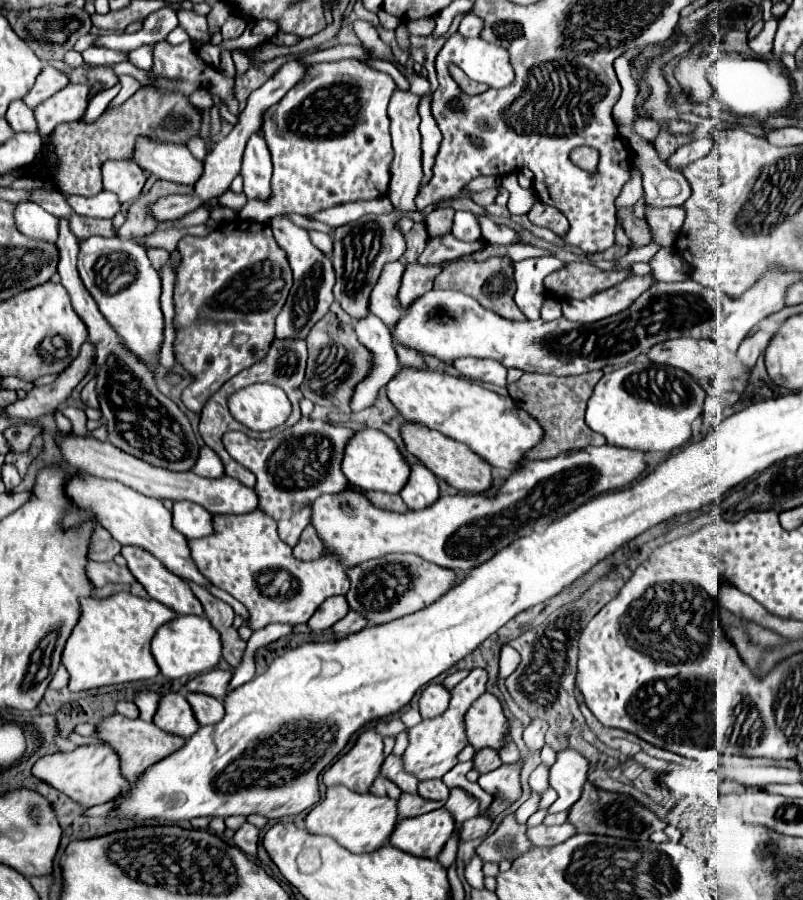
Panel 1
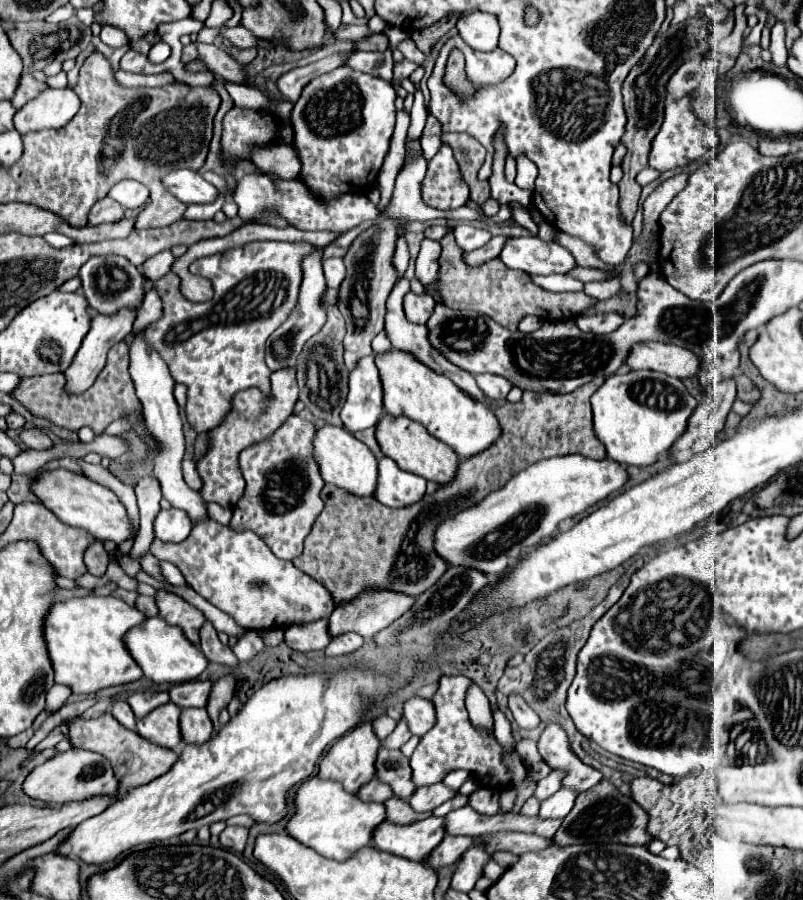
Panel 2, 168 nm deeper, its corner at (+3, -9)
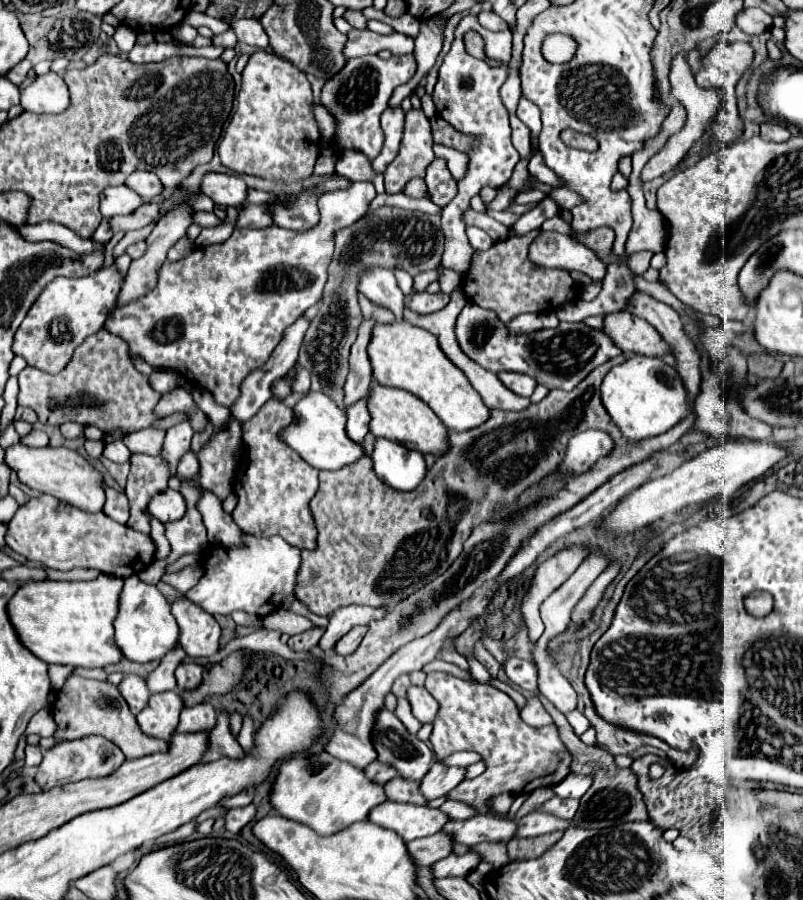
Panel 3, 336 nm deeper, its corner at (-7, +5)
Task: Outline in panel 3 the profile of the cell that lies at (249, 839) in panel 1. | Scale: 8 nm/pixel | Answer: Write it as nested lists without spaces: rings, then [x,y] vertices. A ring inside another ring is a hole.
[[[245,806],[245,808],[231,808],[225,816],[225,828],[233,834],[239,834],[245,824],[249,824],[255,818],[255,806]]]

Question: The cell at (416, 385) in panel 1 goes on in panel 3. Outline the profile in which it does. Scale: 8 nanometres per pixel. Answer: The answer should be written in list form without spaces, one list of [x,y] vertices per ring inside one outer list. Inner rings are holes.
[[[393,322],[393,324],[377,324],[369,344],[369,358],[373,366],[373,378],[391,388],[403,388],[423,402],[441,418],[441,422],[455,432],[473,430],[481,426],[491,416],[491,410],[483,406],[483,398],[479,392],[467,382],[467,376],[451,364],[451,360],[443,354],[437,344],[437,338],[423,330],[409,326],[407,322]]]

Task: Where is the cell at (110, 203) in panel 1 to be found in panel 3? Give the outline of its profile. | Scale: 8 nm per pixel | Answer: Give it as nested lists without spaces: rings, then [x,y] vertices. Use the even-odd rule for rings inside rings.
[[[113,186],[101,192],[101,214],[103,218],[111,218],[117,214],[131,214],[135,208],[143,204],[143,198],[129,190],[127,186]]]

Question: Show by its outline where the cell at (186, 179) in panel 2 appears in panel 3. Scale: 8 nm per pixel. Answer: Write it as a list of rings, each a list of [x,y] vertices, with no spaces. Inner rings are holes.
[[[207,172],[201,180],[201,192],[207,194],[217,206],[237,206],[245,204],[247,184],[241,176],[235,174],[221,174],[221,172]]]

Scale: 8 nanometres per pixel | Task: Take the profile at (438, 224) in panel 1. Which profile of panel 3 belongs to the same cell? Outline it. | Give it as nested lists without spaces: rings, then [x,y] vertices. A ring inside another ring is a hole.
[[[533,230],[525,236],[499,240],[489,250],[475,250],[475,258],[471,258],[471,270],[467,270],[467,274],[463,276],[463,292],[467,294],[467,300],[495,310],[501,320],[509,322],[523,312],[557,310],[559,306],[565,306],[567,302],[579,298],[575,282],[565,270],[541,268],[527,258],[527,246],[537,234],[539,232]]]

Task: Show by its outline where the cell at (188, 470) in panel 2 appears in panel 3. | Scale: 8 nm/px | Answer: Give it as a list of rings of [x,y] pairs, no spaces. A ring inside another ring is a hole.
[[[187,452],[177,468],[177,478],[191,478],[199,472],[199,460],[195,456],[195,452]]]

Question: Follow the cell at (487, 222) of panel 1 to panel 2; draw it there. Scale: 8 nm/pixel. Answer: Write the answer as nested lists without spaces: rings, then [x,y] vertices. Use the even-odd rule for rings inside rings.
[[[537,236],[511,238],[501,252],[501,260],[509,268],[523,270],[529,276],[567,274],[577,266],[569,250]]]

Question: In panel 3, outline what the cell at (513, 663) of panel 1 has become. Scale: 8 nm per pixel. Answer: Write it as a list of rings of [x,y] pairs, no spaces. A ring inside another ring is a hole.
[[[575,546],[575,548],[559,552],[557,556],[549,558],[547,562],[543,562],[537,568],[537,574],[531,582],[529,594],[527,594],[527,598],[523,598],[523,604],[521,604],[523,606],[523,616],[527,618],[525,622],[527,622],[531,642],[537,642],[539,636],[543,634],[543,622],[539,618],[541,602],[549,594],[553,594],[579,568],[585,554],[587,554],[587,550]]]

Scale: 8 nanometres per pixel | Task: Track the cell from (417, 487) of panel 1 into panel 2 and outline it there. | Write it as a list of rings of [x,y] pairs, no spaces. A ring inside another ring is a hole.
[[[391,458],[379,460],[379,478],[373,498],[389,508],[405,508],[425,494],[425,480],[417,474],[401,470]]]

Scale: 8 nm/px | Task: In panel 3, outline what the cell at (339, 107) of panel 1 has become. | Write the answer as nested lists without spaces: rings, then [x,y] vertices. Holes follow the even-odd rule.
[[[361,56],[347,60],[343,70],[323,84],[321,104],[337,120],[333,138],[335,152],[357,150],[363,152],[369,160],[377,158],[379,150],[383,148],[383,128],[379,126],[379,118],[387,108],[393,90],[405,84],[415,74],[415,68],[417,62],[413,56],[393,56],[389,60],[381,60],[379,56]]]

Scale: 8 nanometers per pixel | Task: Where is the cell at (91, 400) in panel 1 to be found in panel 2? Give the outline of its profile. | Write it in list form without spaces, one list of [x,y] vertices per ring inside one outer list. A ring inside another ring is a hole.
[[[119,342],[109,350],[105,368],[101,370],[95,384],[87,392],[81,392],[81,394],[65,392],[63,372],[57,372],[57,374],[21,378],[19,386],[11,392],[11,396],[37,418],[47,418],[55,426],[61,426],[71,432],[77,432],[79,428],[89,426],[95,432],[95,436],[101,436],[113,420],[131,412],[141,412],[141,402],[135,396],[133,380],[129,376],[129,348],[125,342]]]

